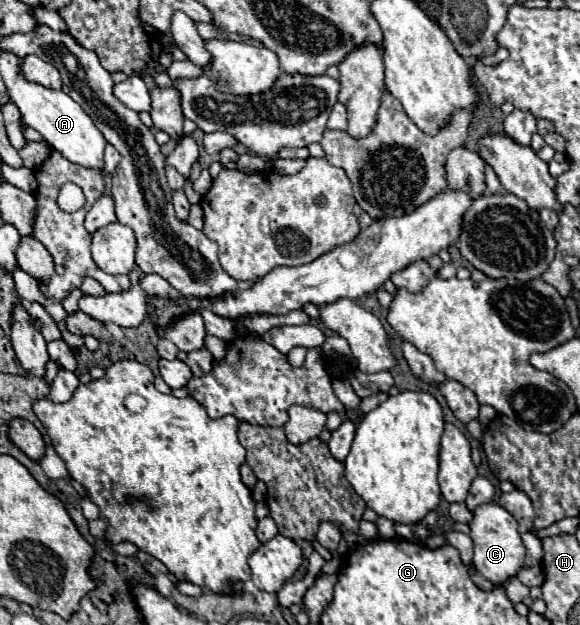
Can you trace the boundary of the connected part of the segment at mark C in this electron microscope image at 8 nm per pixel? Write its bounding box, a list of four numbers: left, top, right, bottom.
[470,503,526,585]

